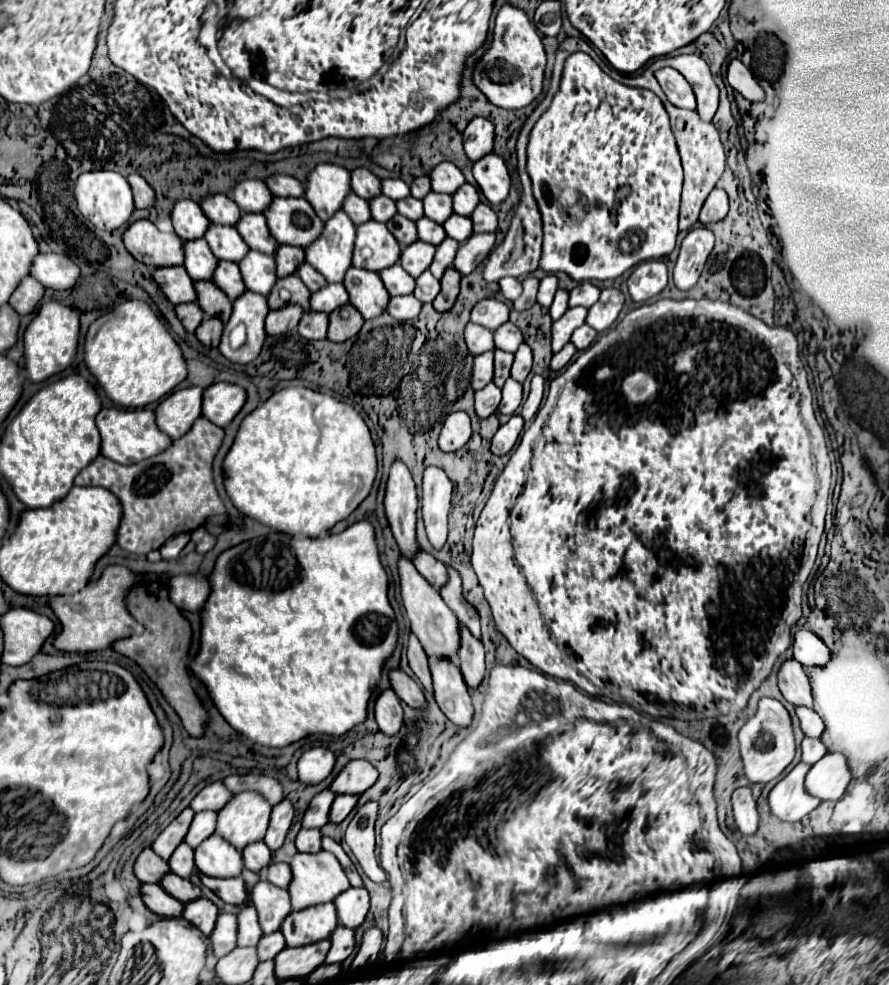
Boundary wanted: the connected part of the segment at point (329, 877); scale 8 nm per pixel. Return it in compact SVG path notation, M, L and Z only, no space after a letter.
M322 850L318 854L296 854L290 862L292 872L294 872L294 880L288 888L290 896L292 896L292 908L294 910L304 910L308 906L316 906L316 904L324 904L324 902L334 902L338 894L342 894L344 890L350 888L350 882L340 866L340 862L336 860L334 854Z

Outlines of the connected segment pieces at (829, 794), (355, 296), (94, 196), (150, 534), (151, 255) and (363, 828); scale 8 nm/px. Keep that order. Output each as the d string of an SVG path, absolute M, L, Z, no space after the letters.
M840 752L826 754L818 760L806 776L806 788L820 800L838 800L852 780L846 756Z
M350 268L346 272L344 286L350 294L350 304L354 308L358 308L358 312L364 316L364 320L378 318L386 312L390 294L384 288L384 284L376 272Z
M92 170L92 172L84 172L78 180L76 180L76 204L78 210L84 218L88 218L96 228L100 230L116 230L120 226L124 226L134 208L134 198L132 198L132 188L126 180L126 176L118 174L118 172L110 172L110 170Z
M200 416L192 430L184 438L176 440L174 446L164 454L130 466L122 466L106 456L98 456L88 470L78 474L76 486L102 486L122 500L124 522L118 532L120 548L132 554L146 554L154 548L160 550L168 538L204 526L210 516L226 514L226 506L218 496L212 476L214 456L220 450L222 440L224 430Z
M150 220L130 224L124 232L124 246L138 262L150 268L184 264L184 240L174 232L160 232Z
M366 802L360 806L354 814L354 818L348 824L346 830L346 844L350 846L352 854L360 862L362 870L372 882L382 884L386 880L386 872L378 866L376 854L374 854L374 822L378 814L378 804L376 802Z

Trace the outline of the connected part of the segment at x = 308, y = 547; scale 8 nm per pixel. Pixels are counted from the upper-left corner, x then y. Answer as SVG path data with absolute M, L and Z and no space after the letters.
M368 520L348 526L342 534L328 534L324 538L304 538L276 532L264 540L244 542L220 554L220 558L216 560L214 574L210 576L210 582L212 582L212 594L202 610L202 648L196 660L192 662L192 670L202 678L210 698L214 700L220 714L230 722L234 730L238 730L252 742L272 748L284 748L310 734L342 736L344 732L352 730L354 726L366 720L370 696L374 688L380 684L378 680L386 660L394 654L400 630L394 608L388 602L388 574L380 562L376 532Z

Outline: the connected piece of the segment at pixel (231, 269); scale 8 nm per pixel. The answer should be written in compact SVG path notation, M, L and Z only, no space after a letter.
M220 262L218 270L214 272L214 282L218 284L218 288L226 292L230 300L236 300L246 292L240 268L234 262Z

